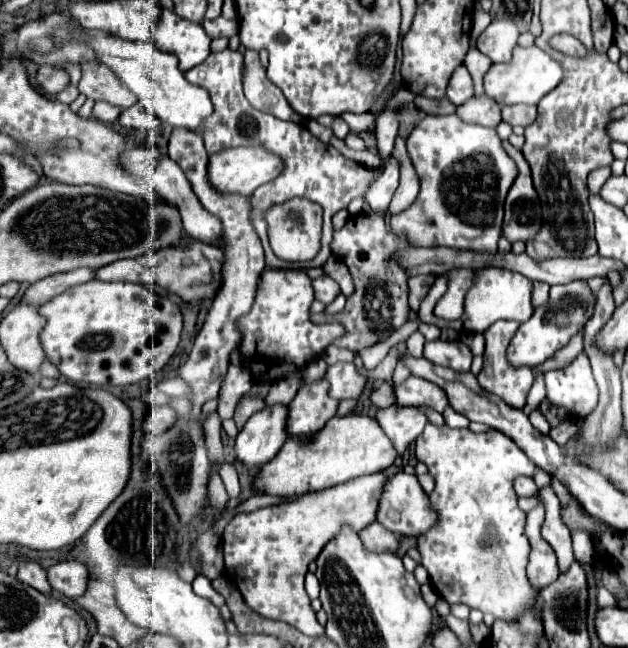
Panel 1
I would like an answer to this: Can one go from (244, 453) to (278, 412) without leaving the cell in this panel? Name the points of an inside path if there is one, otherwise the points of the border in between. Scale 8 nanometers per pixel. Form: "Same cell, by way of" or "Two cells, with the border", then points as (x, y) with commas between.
Same cell, by way of (262, 454), (277, 434)

